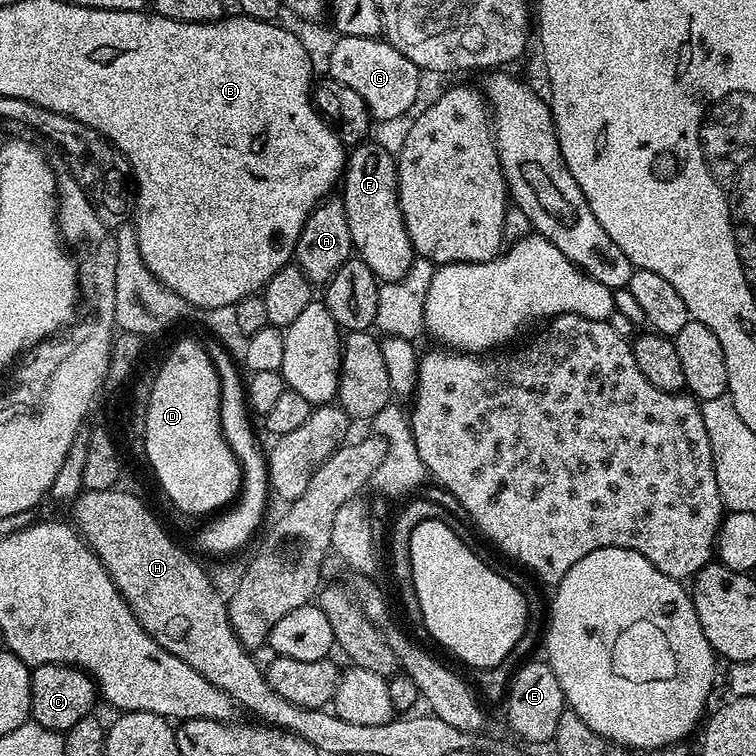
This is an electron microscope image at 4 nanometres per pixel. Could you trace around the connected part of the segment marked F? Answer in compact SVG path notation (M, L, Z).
M361 142L347 153L342 177L342 199L355 255L381 282L401 280L414 259L410 234L400 209L397 157L380 144Z

